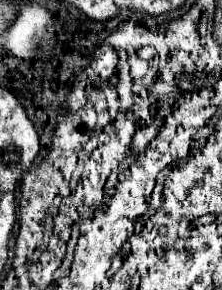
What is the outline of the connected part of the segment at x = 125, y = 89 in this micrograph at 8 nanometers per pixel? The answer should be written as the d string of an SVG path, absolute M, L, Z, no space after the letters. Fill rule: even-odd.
M116 48L117 55L119 55L118 63L118 97L120 100L126 101L123 102L123 112L126 111L126 107L129 107L133 103L132 99L132 79L130 75L130 66L128 64L128 56L124 50L119 50ZM125 109L125 110L124 110Z

